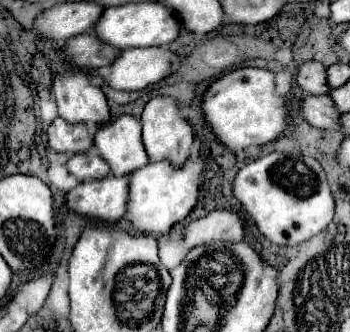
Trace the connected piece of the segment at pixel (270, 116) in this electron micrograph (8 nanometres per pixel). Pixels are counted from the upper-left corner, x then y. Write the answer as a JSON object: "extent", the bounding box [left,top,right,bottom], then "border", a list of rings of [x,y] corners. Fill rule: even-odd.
{"extent":[202,69,286,151],"border":[[[234,69],[216,79],[202,97],[202,117],[214,137],[230,151],[274,141],[286,127],[286,105],[274,95],[274,73],[266,69]]]}

